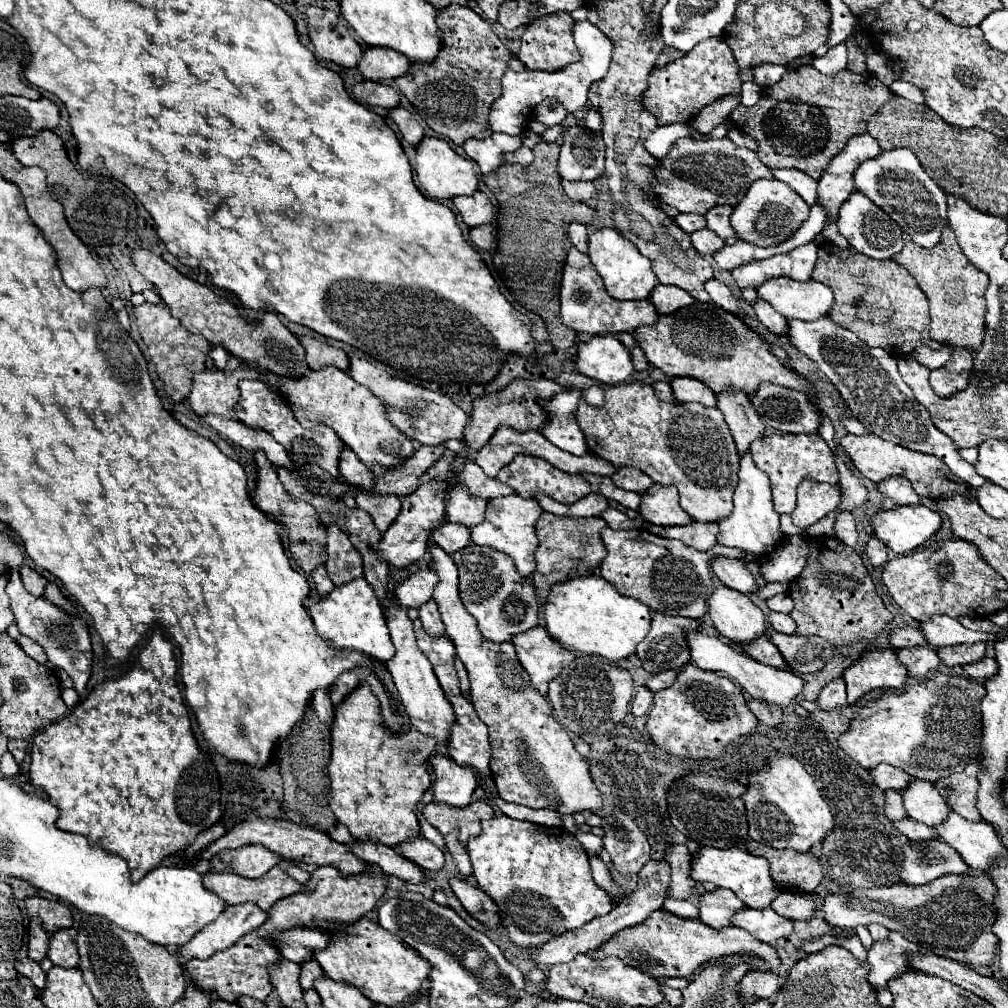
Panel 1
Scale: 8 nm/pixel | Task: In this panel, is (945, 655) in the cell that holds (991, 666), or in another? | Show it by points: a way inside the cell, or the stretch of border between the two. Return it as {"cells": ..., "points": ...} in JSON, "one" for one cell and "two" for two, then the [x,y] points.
{"cells":"two","points":[[960,671],[969,664],[976,664],[977,662],[980,662],[989,651]]}

